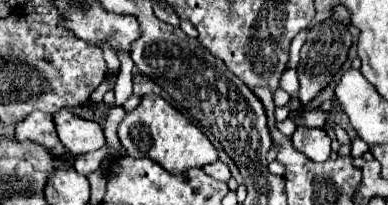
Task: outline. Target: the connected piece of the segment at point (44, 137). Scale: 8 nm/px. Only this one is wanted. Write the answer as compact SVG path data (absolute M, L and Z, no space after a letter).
M32 112L30 116L26 116L26 120L18 122L16 140L30 140L34 144L42 144L44 148L48 148L54 154L64 154L64 156L72 156L72 158L79 156L72 154L66 148L56 148L56 146L60 146L60 140L56 136L52 116L44 114L44 112Z

